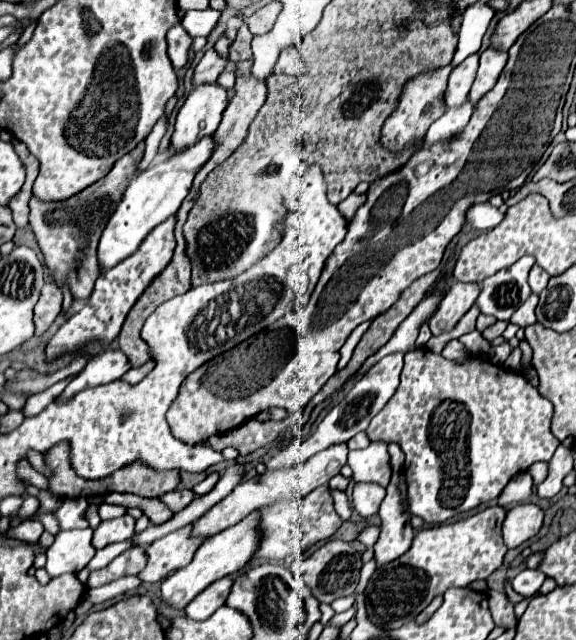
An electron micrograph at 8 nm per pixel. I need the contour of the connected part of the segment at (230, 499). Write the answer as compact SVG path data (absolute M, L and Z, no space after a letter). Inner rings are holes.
M337 445L337 447L329 447L317 455L313 455L311 459L307 459L303 465L295 465L289 471L265 471L263 475L255 475L247 481L241 481L223 501L219 501L217 505L213 505L205 515L201 515L195 523L193 523L193 535L195 537L211 537L235 523L239 523L243 517L247 517L253 509L259 509L263 505L271 505L277 499L289 497L289 495L309 495L313 489L327 485L329 479L333 475L339 475L341 467L347 463L347 445Z

